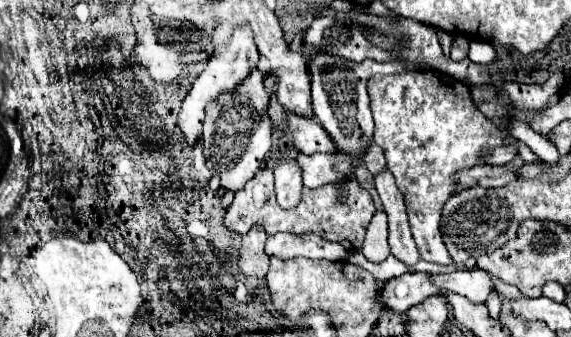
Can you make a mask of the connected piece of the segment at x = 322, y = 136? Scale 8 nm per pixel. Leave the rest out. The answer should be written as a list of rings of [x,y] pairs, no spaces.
[[[286,110],[287,126],[292,132],[292,144],[304,152],[304,154],[314,154],[314,152],[332,152],[336,154],[336,142],[330,138],[330,134],[322,128],[318,118],[299,117]]]

